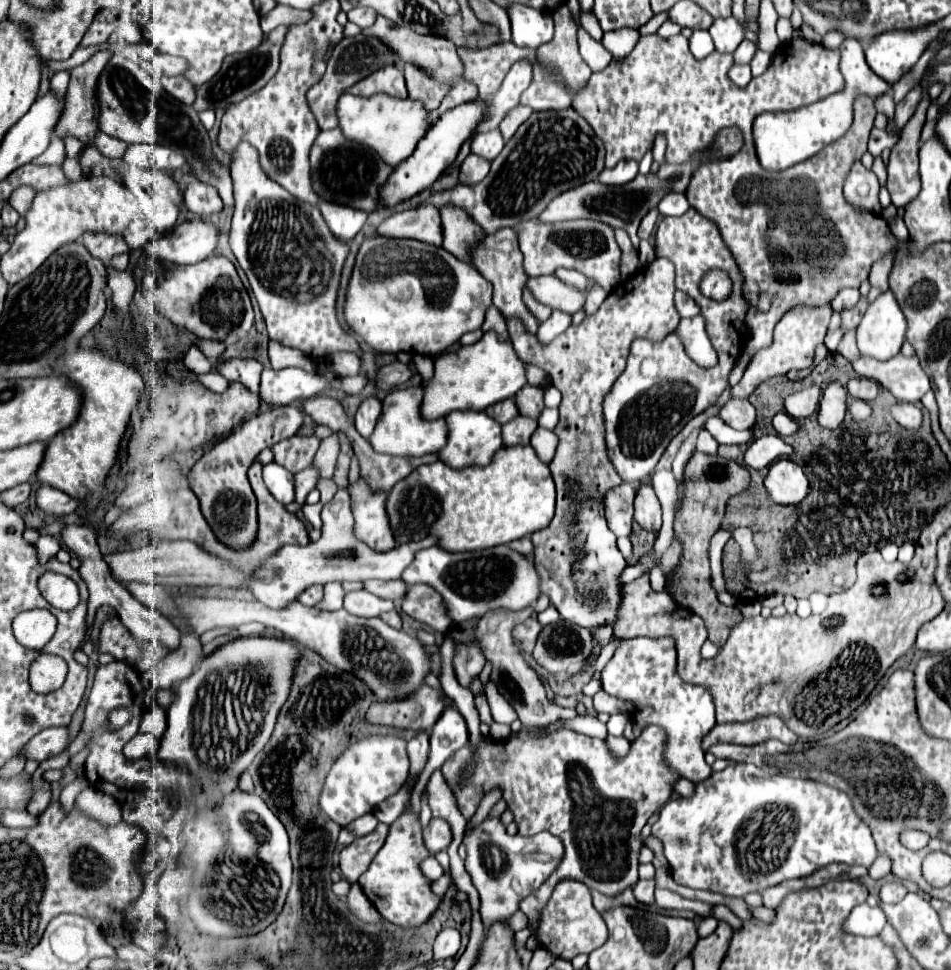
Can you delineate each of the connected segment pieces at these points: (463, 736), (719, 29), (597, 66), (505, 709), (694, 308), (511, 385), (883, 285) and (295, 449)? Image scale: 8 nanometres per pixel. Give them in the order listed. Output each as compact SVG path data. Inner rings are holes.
M446 707L440 715L440 719L436 721L436 725L432 727L432 735L430 735L430 759L416 783L416 789L413 789L410 798L410 809L417 815L421 812L421 794L422 789L426 787L428 779L430 779L430 771L436 771L442 767L442 763L452 757L460 747L464 747L468 743L468 727L464 717L458 713L458 709Z
M734 17L716 19L712 23L712 27L710 27L710 35L714 39L714 45L716 45L716 51L718 53L734 53L736 47L746 37L746 31L748 29L740 27Z
M578 29L578 43L580 43L580 55L590 65L592 71L602 71L612 61L610 51L606 51L604 45L592 39L584 29Z
M488 681L486 683L486 697L488 697L488 703L490 703L490 711L492 711L492 717L496 723L504 723L504 725L510 725L518 715L514 713L514 707L508 705L506 697L502 697L502 693L498 693L498 687Z
M676 291L676 311L681 318L696 317L700 313L700 307L696 305L696 302L682 291Z
M484 333L484 337L474 345L464 345L460 351L442 353L434 357L434 375L422 381L426 397L422 399L422 417L446 417L456 409L484 411L486 407L510 399L526 385L524 363L518 359L510 343L500 343L494 333Z
M892 255L878 261L870 271L870 283L876 289L880 289L880 293L886 293L886 289L888 289L888 273L890 273L890 269L892 269Z
M294 435L290 439L278 441L272 447L272 451L274 451L276 463L284 465L292 473L298 473L312 465L318 445L320 445L320 441L314 435Z

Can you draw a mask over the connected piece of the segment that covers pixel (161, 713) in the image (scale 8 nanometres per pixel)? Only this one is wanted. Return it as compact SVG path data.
M152 707L144 713L142 717L142 725L140 725L142 733L150 733L154 735L158 741L162 739L162 733L166 731L166 711L162 707Z

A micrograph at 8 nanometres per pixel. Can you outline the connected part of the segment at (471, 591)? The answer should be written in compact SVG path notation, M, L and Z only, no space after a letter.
M498 545L472 553L448 553L440 547L422 549L416 553L412 565L406 567L406 573L402 573L402 581L408 585L426 583L438 593L442 593L448 607L448 615L454 619L454 623L482 617L486 611L500 607L518 611L528 605L534 605L540 597L534 561L510 549L508 545Z

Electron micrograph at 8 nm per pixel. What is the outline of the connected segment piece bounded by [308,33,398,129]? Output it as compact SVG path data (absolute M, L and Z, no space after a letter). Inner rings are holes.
M364 33L356 35L356 37L346 37L342 39L330 61L328 61L328 69L326 73L322 75L322 81L318 81L316 85L312 85L308 89L308 105L312 109L312 113L316 115L316 121L320 125L320 129L334 129L338 127L338 119L336 119L336 101L340 97L340 93L344 89L348 89L348 85L354 85L358 83L362 77L378 71L380 67L386 67L386 65L396 65L398 57L394 57L394 53L390 53L390 49L386 49L386 45L382 45L382 41L374 41L374 37L366 37ZM366 65L368 65L368 71L366 71Z

